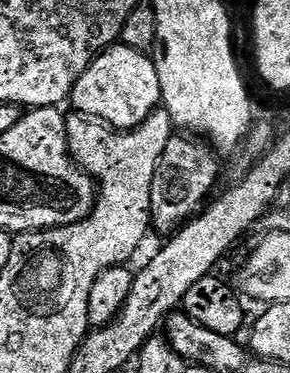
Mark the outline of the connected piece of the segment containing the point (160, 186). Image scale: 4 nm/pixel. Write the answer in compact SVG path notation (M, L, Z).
M175 136L168 140L168 148L164 148L164 156L160 156L160 164L152 180L150 225L155 231L159 230L165 236L173 235L207 205L218 182L218 161L219 155L197 137Z

